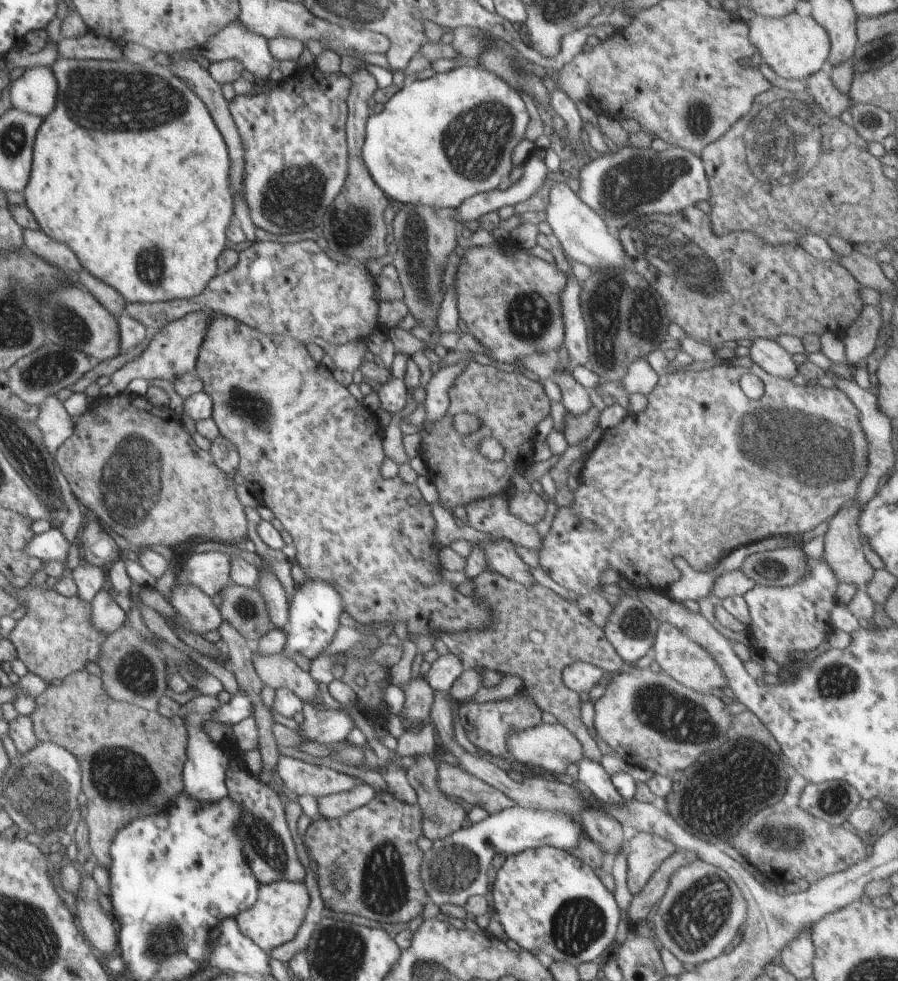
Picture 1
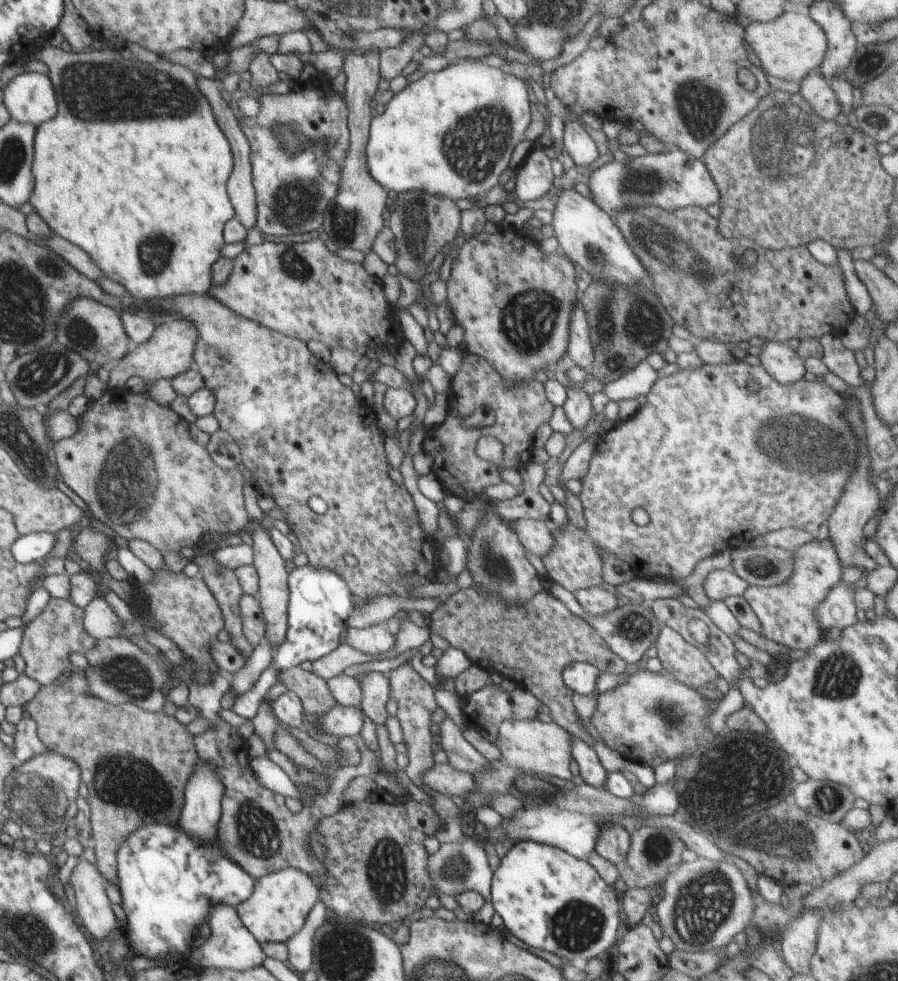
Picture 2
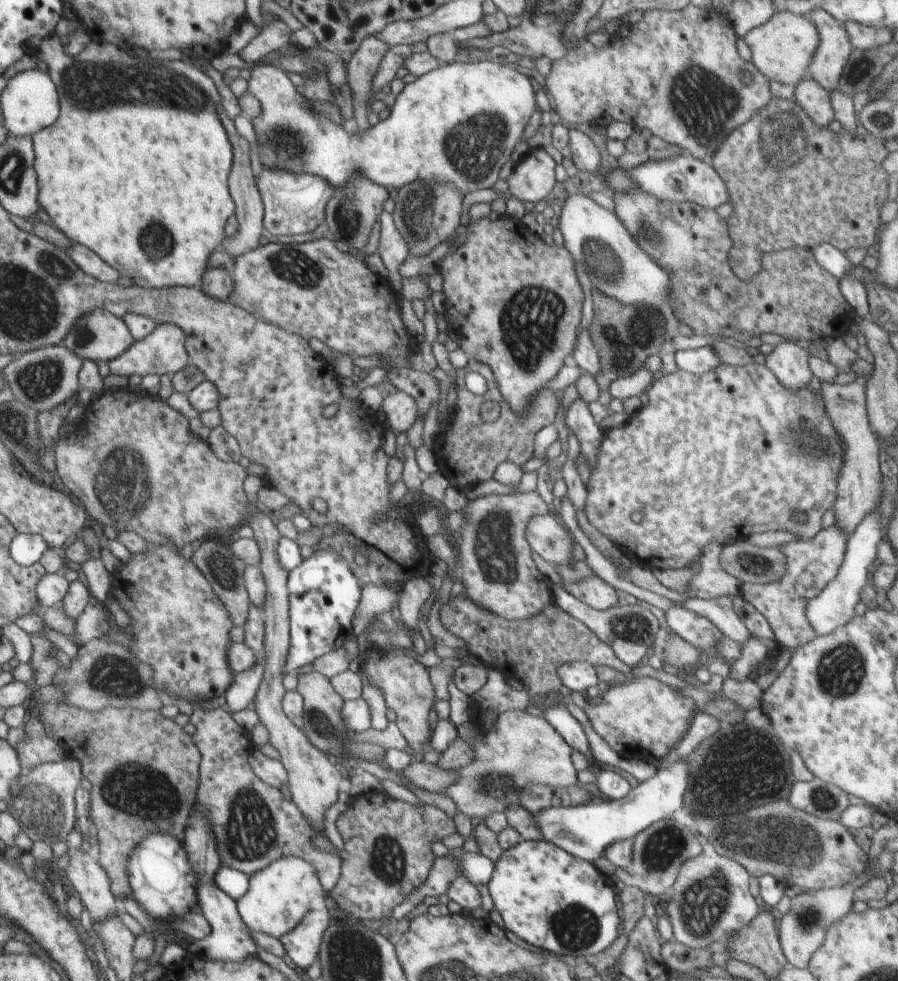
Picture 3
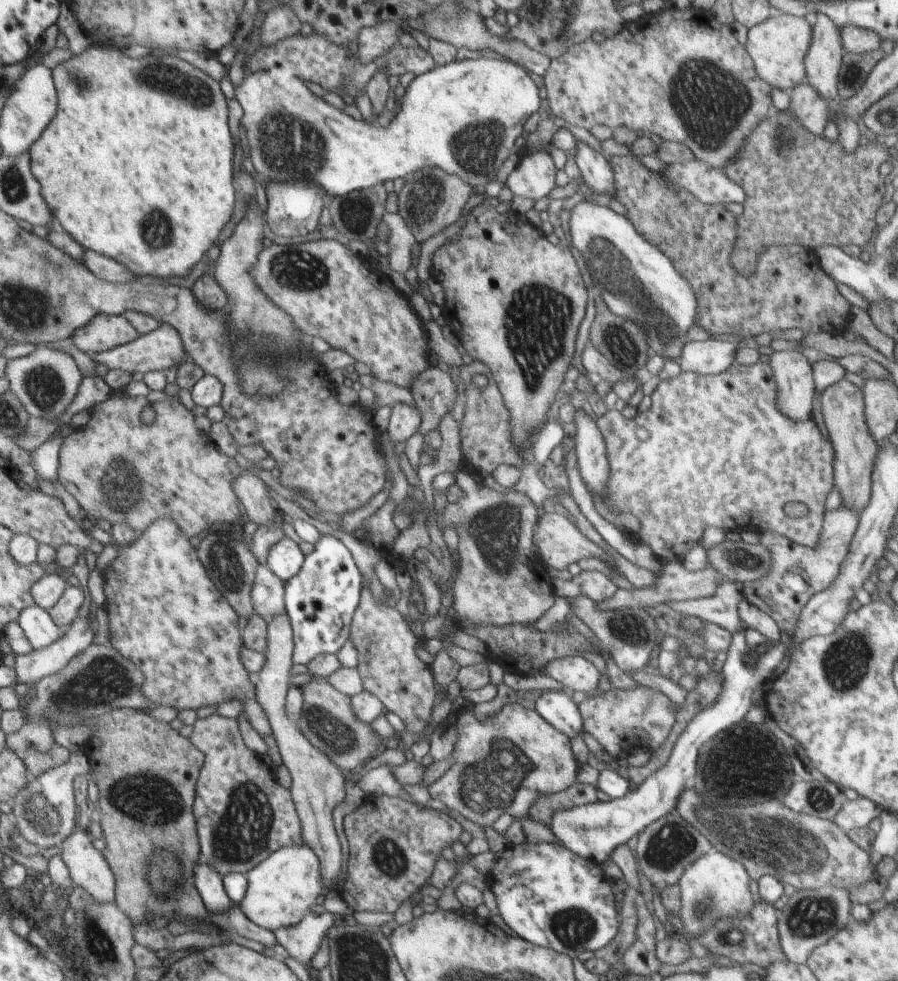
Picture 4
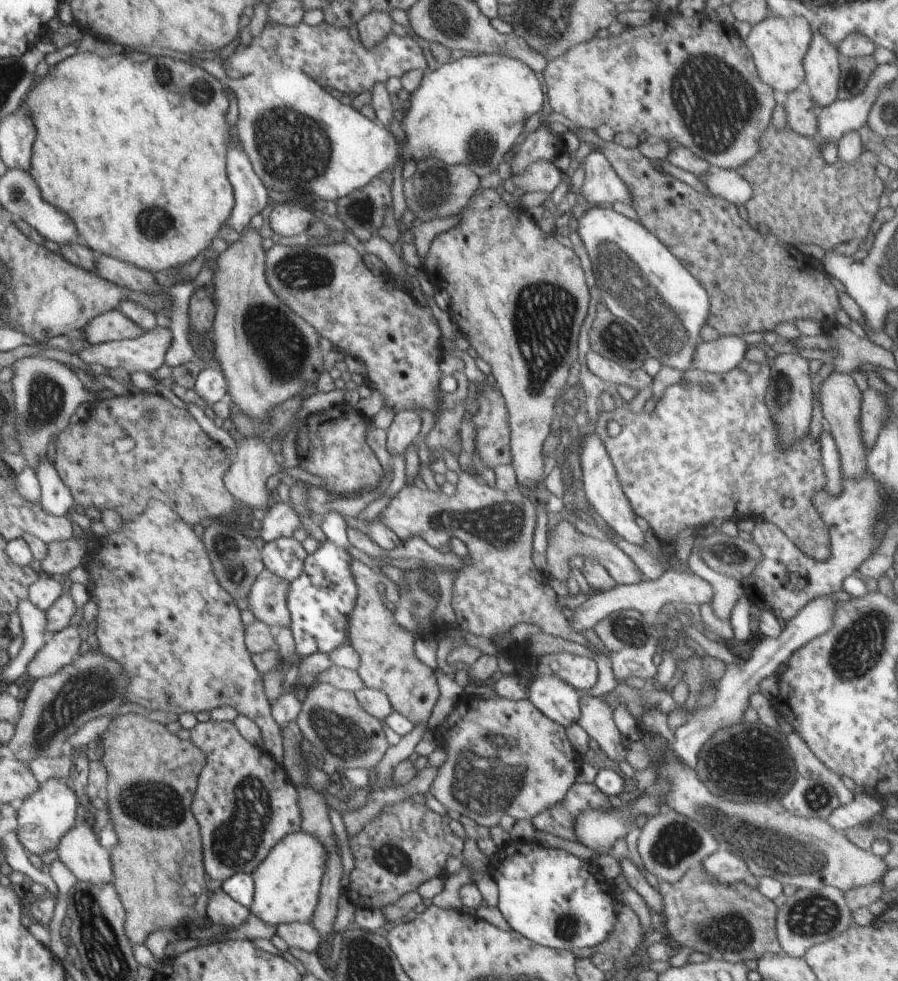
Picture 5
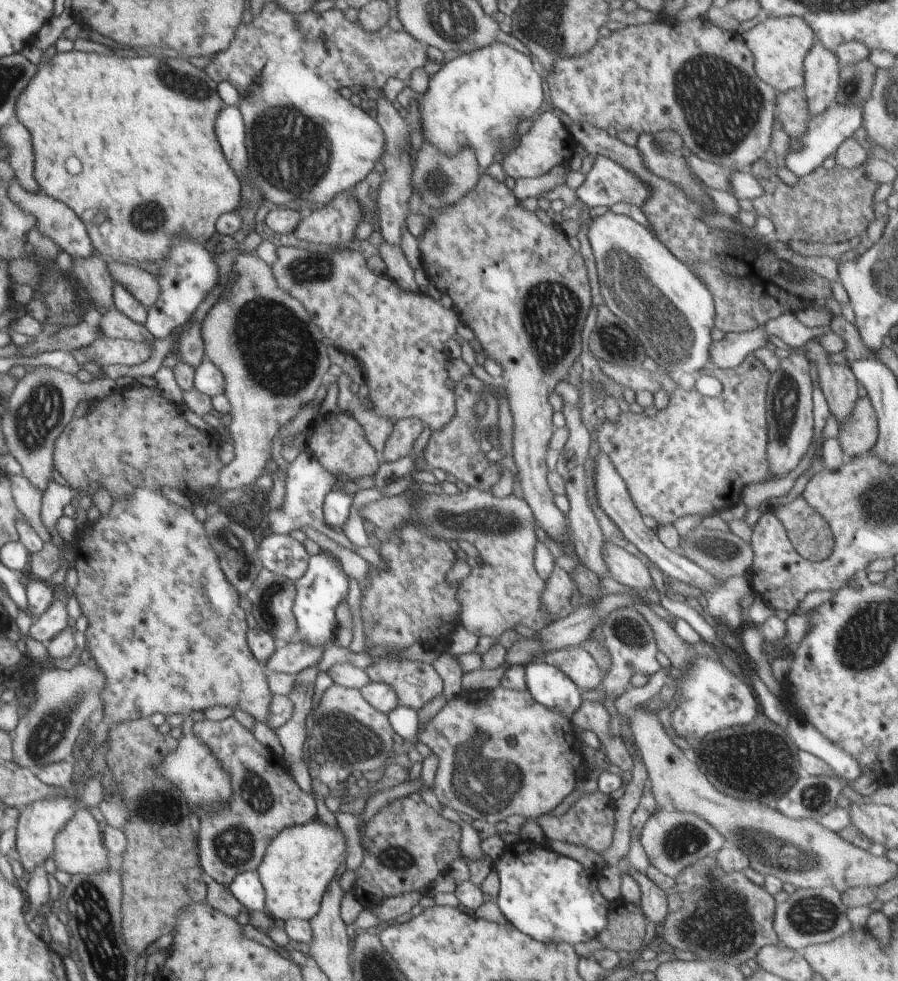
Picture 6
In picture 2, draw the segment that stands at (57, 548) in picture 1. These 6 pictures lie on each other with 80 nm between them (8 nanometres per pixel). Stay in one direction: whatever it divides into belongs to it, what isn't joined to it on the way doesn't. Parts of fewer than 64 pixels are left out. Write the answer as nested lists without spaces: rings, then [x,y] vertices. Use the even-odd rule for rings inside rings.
[[[40,531],[18,537],[12,545],[11,553],[20,564],[28,564],[40,562],[44,557],[48,557],[54,546],[56,546],[56,535]]]

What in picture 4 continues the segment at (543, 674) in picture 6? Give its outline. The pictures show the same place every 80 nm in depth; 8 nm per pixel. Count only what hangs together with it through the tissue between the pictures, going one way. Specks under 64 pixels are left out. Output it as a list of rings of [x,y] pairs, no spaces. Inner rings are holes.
[[[544,691],[536,702],[536,710],[553,727],[563,732],[569,739],[584,734],[583,720],[579,707],[572,701],[571,693],[566,691]]]

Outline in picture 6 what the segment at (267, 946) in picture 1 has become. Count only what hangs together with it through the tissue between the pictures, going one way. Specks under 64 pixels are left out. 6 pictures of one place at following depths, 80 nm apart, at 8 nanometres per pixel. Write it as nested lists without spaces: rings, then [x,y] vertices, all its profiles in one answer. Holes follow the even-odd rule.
[[[314,820],[311,823],[284,829],[266,849],[256,873],[265,890],[265,914],[272,920],[300,919],[309,921],[319,911],[327,884],[340,872],[340,862],[346,859],[344,836],[337,825],[336,830]]]

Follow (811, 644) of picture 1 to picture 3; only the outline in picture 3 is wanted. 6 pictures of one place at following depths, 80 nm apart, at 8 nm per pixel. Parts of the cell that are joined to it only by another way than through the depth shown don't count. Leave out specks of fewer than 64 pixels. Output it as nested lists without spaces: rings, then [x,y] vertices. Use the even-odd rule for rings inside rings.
[[[834,524],[820,530],[815,537],[778,547],[786,555],[787,571],[779,581],[768,584],[774,586],[770,592],[772,594],[770,600],[752,596],[752,590],[748,590],[747,583],[743,583],[740,594],[767,618],[774,633],[774,640],[782,649],[796,650],[816,637],[815,630],[806,616],[805,608],[807,602],[811,598],[817,597],[838,574],[847,549],[847,540],[848,537],[845,536],[845,533]]]

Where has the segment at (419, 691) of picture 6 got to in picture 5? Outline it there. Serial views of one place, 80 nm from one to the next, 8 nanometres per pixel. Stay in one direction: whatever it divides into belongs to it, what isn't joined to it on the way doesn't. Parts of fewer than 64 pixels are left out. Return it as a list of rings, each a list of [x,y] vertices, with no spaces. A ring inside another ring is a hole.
[[[354,559],[351,562],[351,569],[358,591],[357,603],[349,620],[349,640],[361,660],[356,672],[360,675],[366,687],[382,691],[389,698],[394,711],[403,714],[414,726],[424,724],[430,718],[432,709],[439,697],[436,672],[428,667],[427,663],[423,663],[416,658],[413,648],[417,636],[412,631],[399,625],[399,622],[395,619],[395,612],[392,612],[390,605],[385,601],[382,582],[386,578]]]

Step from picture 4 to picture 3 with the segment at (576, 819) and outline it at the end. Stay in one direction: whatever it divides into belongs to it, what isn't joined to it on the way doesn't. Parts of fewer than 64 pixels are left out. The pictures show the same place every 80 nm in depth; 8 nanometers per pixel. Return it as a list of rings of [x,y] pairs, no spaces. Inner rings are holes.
[[[677,761],[667,769],[657,769],[654,778],[647,781],[640,780],[640,784],[624,798],[614,799],[609,803],[592,802],[577,807],[542,808],[532,815],[533,822],[544,841],[593,863],[603,856],[604,849],[612,842],[622,839],[632,840],[648,825],[672,818],[674,812],[684,804],[686,786],[688,786],[686,762]]]

